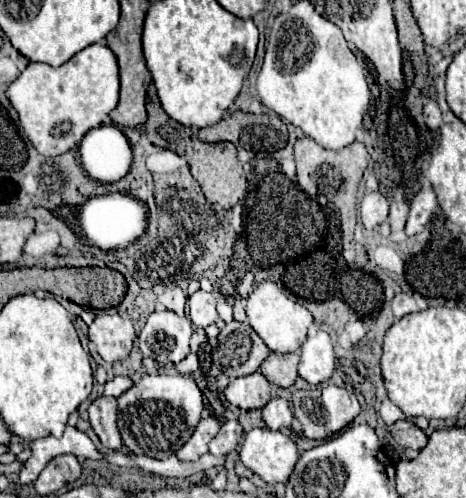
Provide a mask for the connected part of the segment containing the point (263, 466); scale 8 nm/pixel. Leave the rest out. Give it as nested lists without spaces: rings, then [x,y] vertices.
[[[252,428],[244,436],[240,460],[264,482],[288,482],[300,454],[290,436],[268,428]]]

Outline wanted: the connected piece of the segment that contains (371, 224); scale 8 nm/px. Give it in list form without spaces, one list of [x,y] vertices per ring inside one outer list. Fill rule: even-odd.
[[[382,192],[366,194],[360,204],[360,214],[362,214],[364,226],[370,230],[378,228],[382,222],[388,220],[388,208],[390,208],[390,202]]]

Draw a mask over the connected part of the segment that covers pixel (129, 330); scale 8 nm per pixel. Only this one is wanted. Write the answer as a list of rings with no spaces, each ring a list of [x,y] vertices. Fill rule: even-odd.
[[[100,314],[90,324],[88,336],[106,362],[118,362],[130,354],[136,332],[130,318],[120,314]]]

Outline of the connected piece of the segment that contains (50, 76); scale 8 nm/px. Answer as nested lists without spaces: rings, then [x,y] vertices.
[[[104,42],[90,44],[56,68],[30,62],[6,90],[30,142],[44,156],[60,156],[76,148],[88,130],[106,124],[108,114],[118,104],[118,92],[118,62]]]

